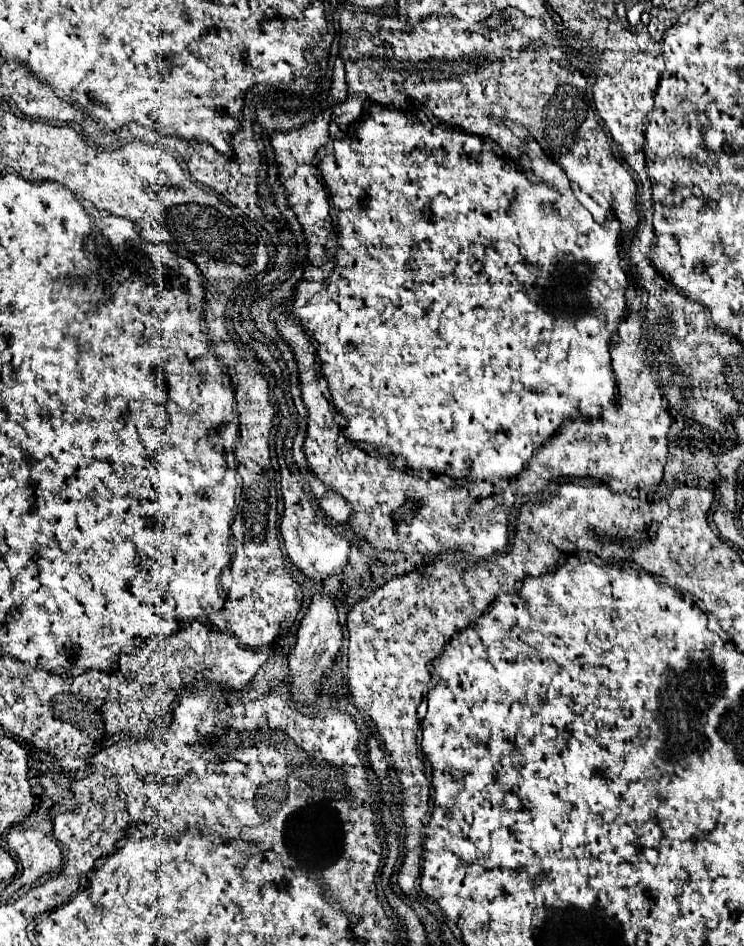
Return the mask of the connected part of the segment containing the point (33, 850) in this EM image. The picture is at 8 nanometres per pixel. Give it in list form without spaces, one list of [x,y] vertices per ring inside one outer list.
[[[15,825],[7,833],[7,845],[23,867],[21,877],[15,881],[17,887],[35,883],[43,873],[57,869],[63,861],[57,839],[45,835],[37,827]]]

